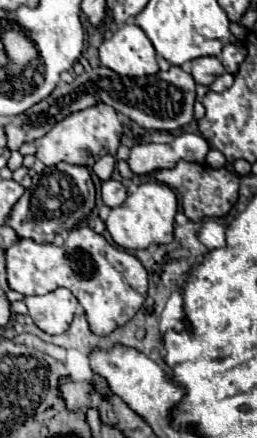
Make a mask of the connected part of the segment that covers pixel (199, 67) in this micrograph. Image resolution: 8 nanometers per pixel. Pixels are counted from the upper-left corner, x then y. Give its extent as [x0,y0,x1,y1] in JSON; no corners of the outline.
[191,57,223,85]

